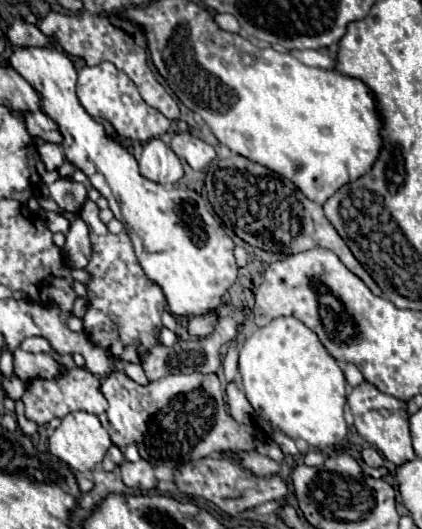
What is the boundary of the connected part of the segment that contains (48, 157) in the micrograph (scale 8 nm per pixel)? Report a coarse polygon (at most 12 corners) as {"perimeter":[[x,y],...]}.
{"perimeter":[[52,143],[38,147],[46,169],[58,169],[64,149]]}

